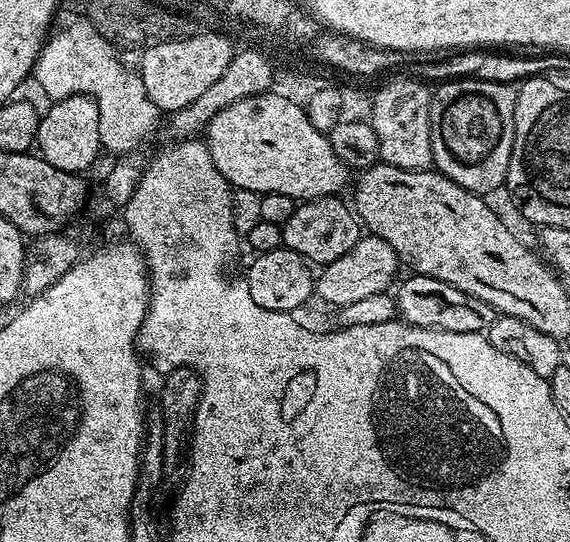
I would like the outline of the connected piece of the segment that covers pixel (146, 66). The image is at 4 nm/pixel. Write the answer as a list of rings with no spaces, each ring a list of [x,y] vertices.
[[[218,32],[193,34],[189,38],[170,38],[167,42],[154,42],[144,47],[145,55],[141,58],[139,73],[143,80],[143,88],[147,88],[147,96],[157,105],[158,111],[172,112],[179,108],[187,108],[191,100],[199,100],[215,80],[227,72],[227,64],[231,64],[235,53],[232,46]]]

